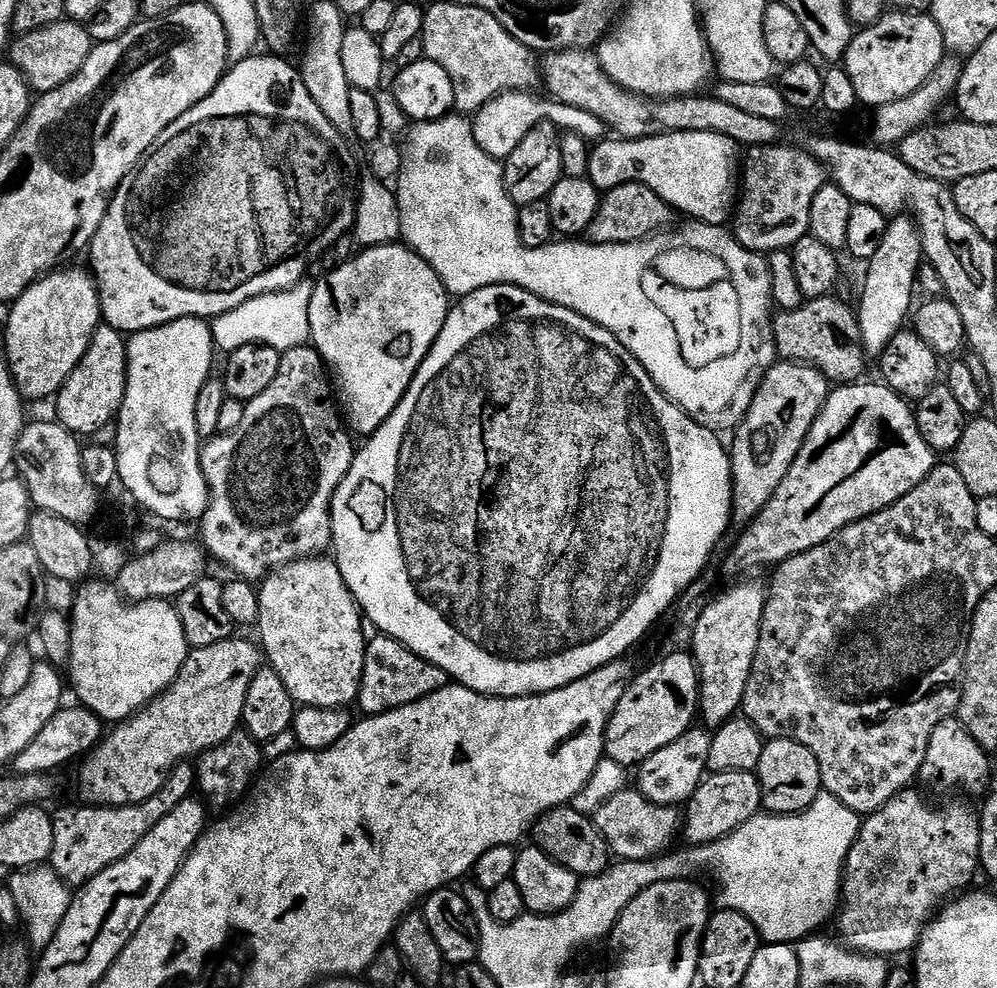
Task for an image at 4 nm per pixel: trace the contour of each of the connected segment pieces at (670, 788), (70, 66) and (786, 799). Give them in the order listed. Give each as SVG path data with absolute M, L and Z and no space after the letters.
M699 727L689 728L682 734L682 738L670 742L670 746L662 746L662 750L650 754L650 758L646 758L644 763L639 765L640 777L637 778L635 787L650 802L669 806L687 805L688 799L704 781L709 771L707 759L710 755L713 733Z
M65 18L42 30L17 35L10 44L10 62L27 78L33 93L43 94L58 90L58 86L70 82L70 78L78 75L90 58L93 47L94 41L87 27L71 18Z
M768 740L755 773L760 783L763 811L774 816L793 816L796 812L804 812L822 791L818 758L814 758L812 751L797 740Z

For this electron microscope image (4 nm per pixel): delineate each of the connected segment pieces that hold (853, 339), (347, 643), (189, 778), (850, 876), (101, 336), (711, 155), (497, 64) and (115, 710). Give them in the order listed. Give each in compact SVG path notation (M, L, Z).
M835 295L820 296L816 300L805 302L801 308L793 312L783 310L775 313L772 326L773 338L776 343L776 355L781 361L787 362L792 366L807 366L816 368L827 380L843 386L859 381L864 372L864 339L860 333L860 317L848 304L836 300Z
M335 559L293 560L265 576L258 591L258 640L267 663L286 682L293 701L305 708L355 705L364 669L366 624Z
M192 762L180 764L172 772L172 777L150 798L141 804L131 804L125 808L105 808L103 806L79 806L80 808L60 808L52 816L54 826L54 850L50 867L58 873L69 886L87 885L102 870L106 870L114 862L126 858L142 838L166 814L174 810L183 800L189 799L197 787L196 782L197 765Z
M905 790L900 792L890 802L886 802L886 806L882 806L876 812L871 813L861 823L860 837L854 842L854 846L848 855L848 861L844 863L842 907L838 912L838 921L840 920L840 933L838 933L838 936L847 947L869 956L893 958L892 956L898 955L899 952L911 953L915 949L916 943L919 942L920 935L924 932L926 925L935 917L941 905L953 894L967 889L971 885L968 883L971 882L972 875L978 872L980 863L980 821L977 813L975 811L972 813L964 804L948 804L945 808L935 808L934 805L927 804L918 793L912 791Z
M101 323L92 336L92 344L82 362L72 371L70 378L55 397L59 423L75 432L77 437L92 436L120 415L120 407L128 385L128 345L125 333Z
M663 132L660 136L647 136L641 140L605 138L591 149L588 157L587 179L595 188L611 190L623 184L645 184L658 198L668 203L677 213L693 216L693 221L706 225L727 225L733 219L738 201L738 177L742 172L742 152L726 134L705 132Z
M436 2L432 7L429 7L427 11L424 12L424 30L422 33L423 41L423 55L427 59L438 62L438 66L442 66L442 70L446 70L446 74L450 74L450 78L454 82L454 98L456 99L456 108L459 109L461 113L464 114L475 114L480 111L482 106L489 104L496 96L501 96L504 92L514 92L517 90L528 90L533 86L532 83L537 83L538 80L538 68L534 63L532 64L532 59L534 59L533 53L524 45L522 42L518 42L511 36L511 34L504 29L502 22L498 22L498 18L494 18L494 14L490 14L486 10L481 8L475 8L474 6L466 6L462 2L456 2L456 4L441 4L441 2Z
M89 579L87 582L79 585L80 593L76 596L76 605L70 611L72 622L72 645L70 646L70 658L66 665L66 676L70 681L72 679L72 688L76 691L76 696L81 705L92 711L95 716L99 716L105 722L123 722L130 716L135 716L140 709L146 707L151 700L156 700L160 695L173 684L182 670L182 666L188 660L188 639L182 630L182 618L176 612L175 603L163 600L137 600L129 602L124 593L120 591L115 583L107 584L104 580Z

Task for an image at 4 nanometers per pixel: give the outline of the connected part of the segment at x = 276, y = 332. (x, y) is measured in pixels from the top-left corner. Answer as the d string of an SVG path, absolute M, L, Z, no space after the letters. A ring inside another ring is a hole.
M308 282L293 284L283 290L268 290L242 306L211 321L212 340L221 353L231 354L242 346L265 344L271 348L287 350L302 348L310 340L310 298L313 285Z

